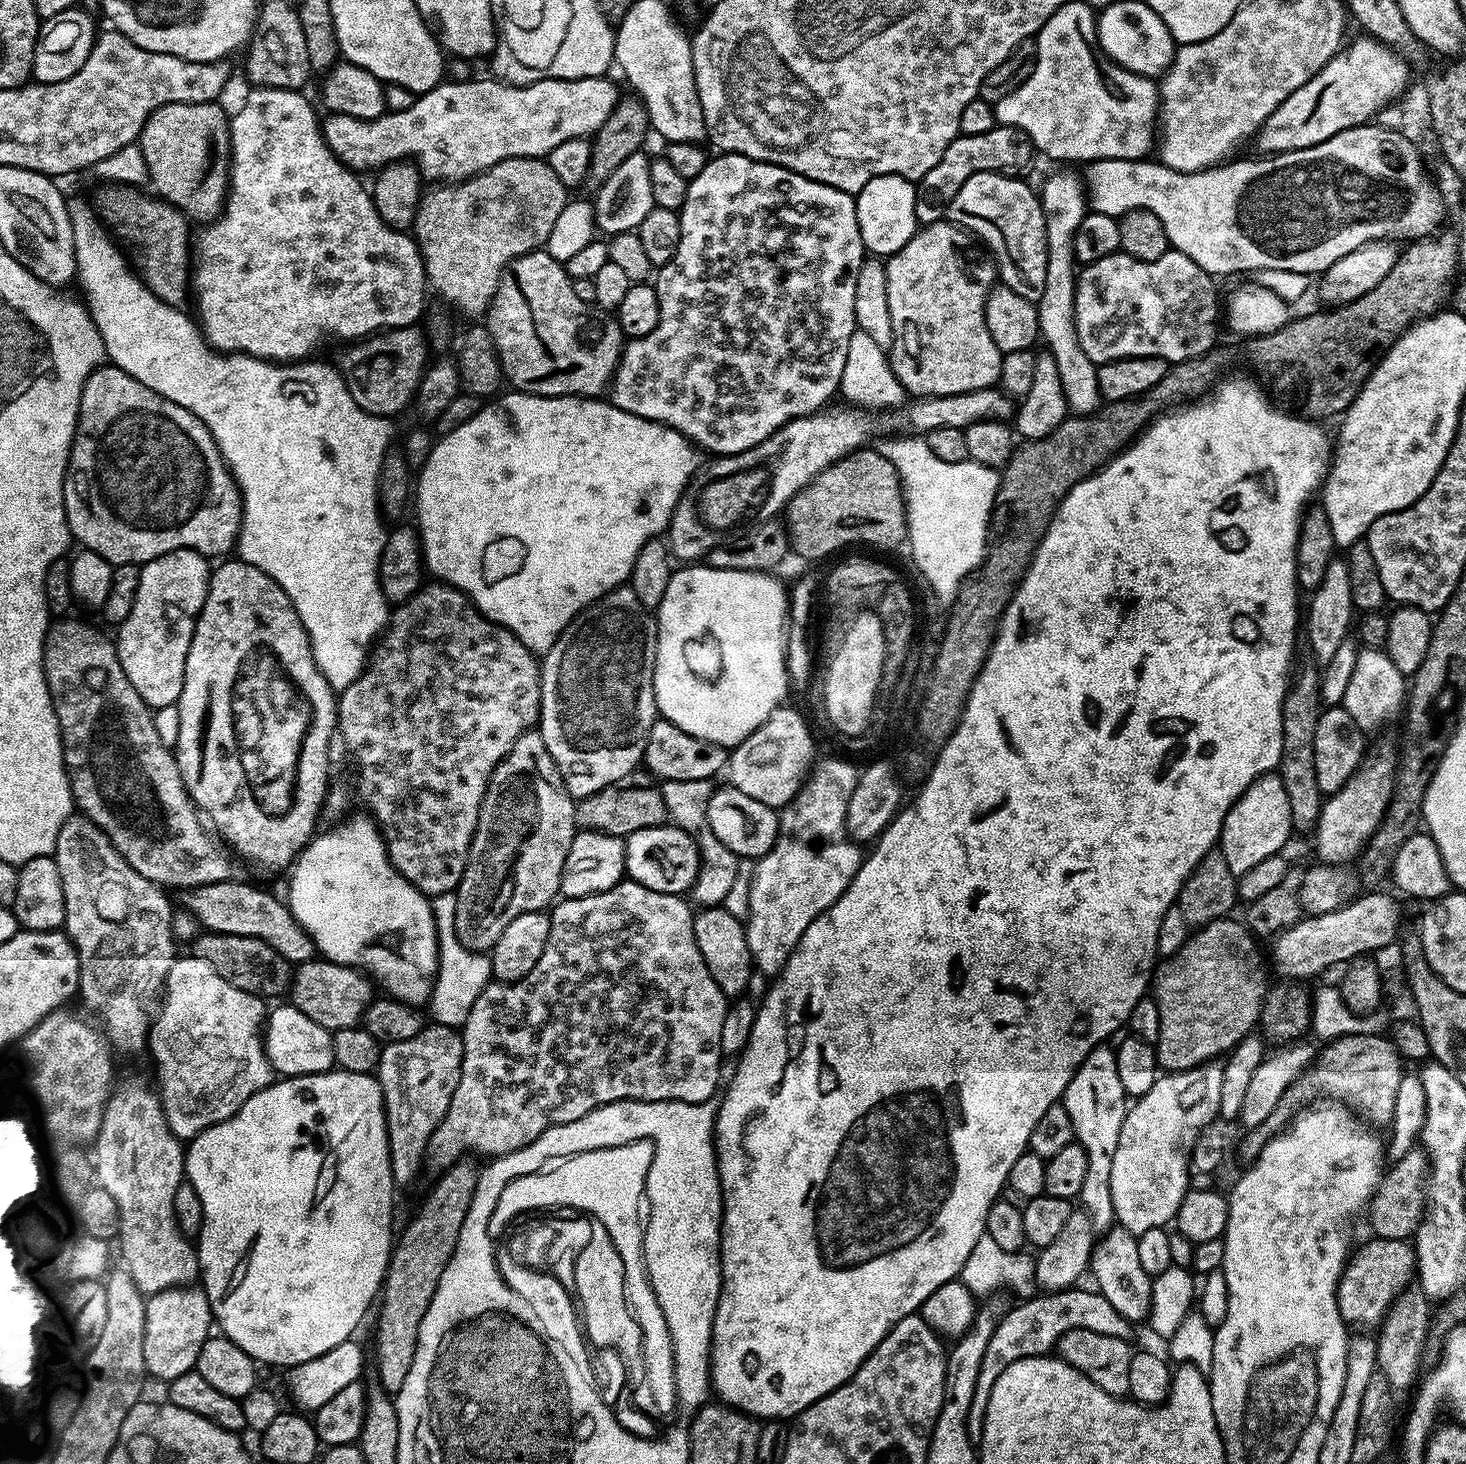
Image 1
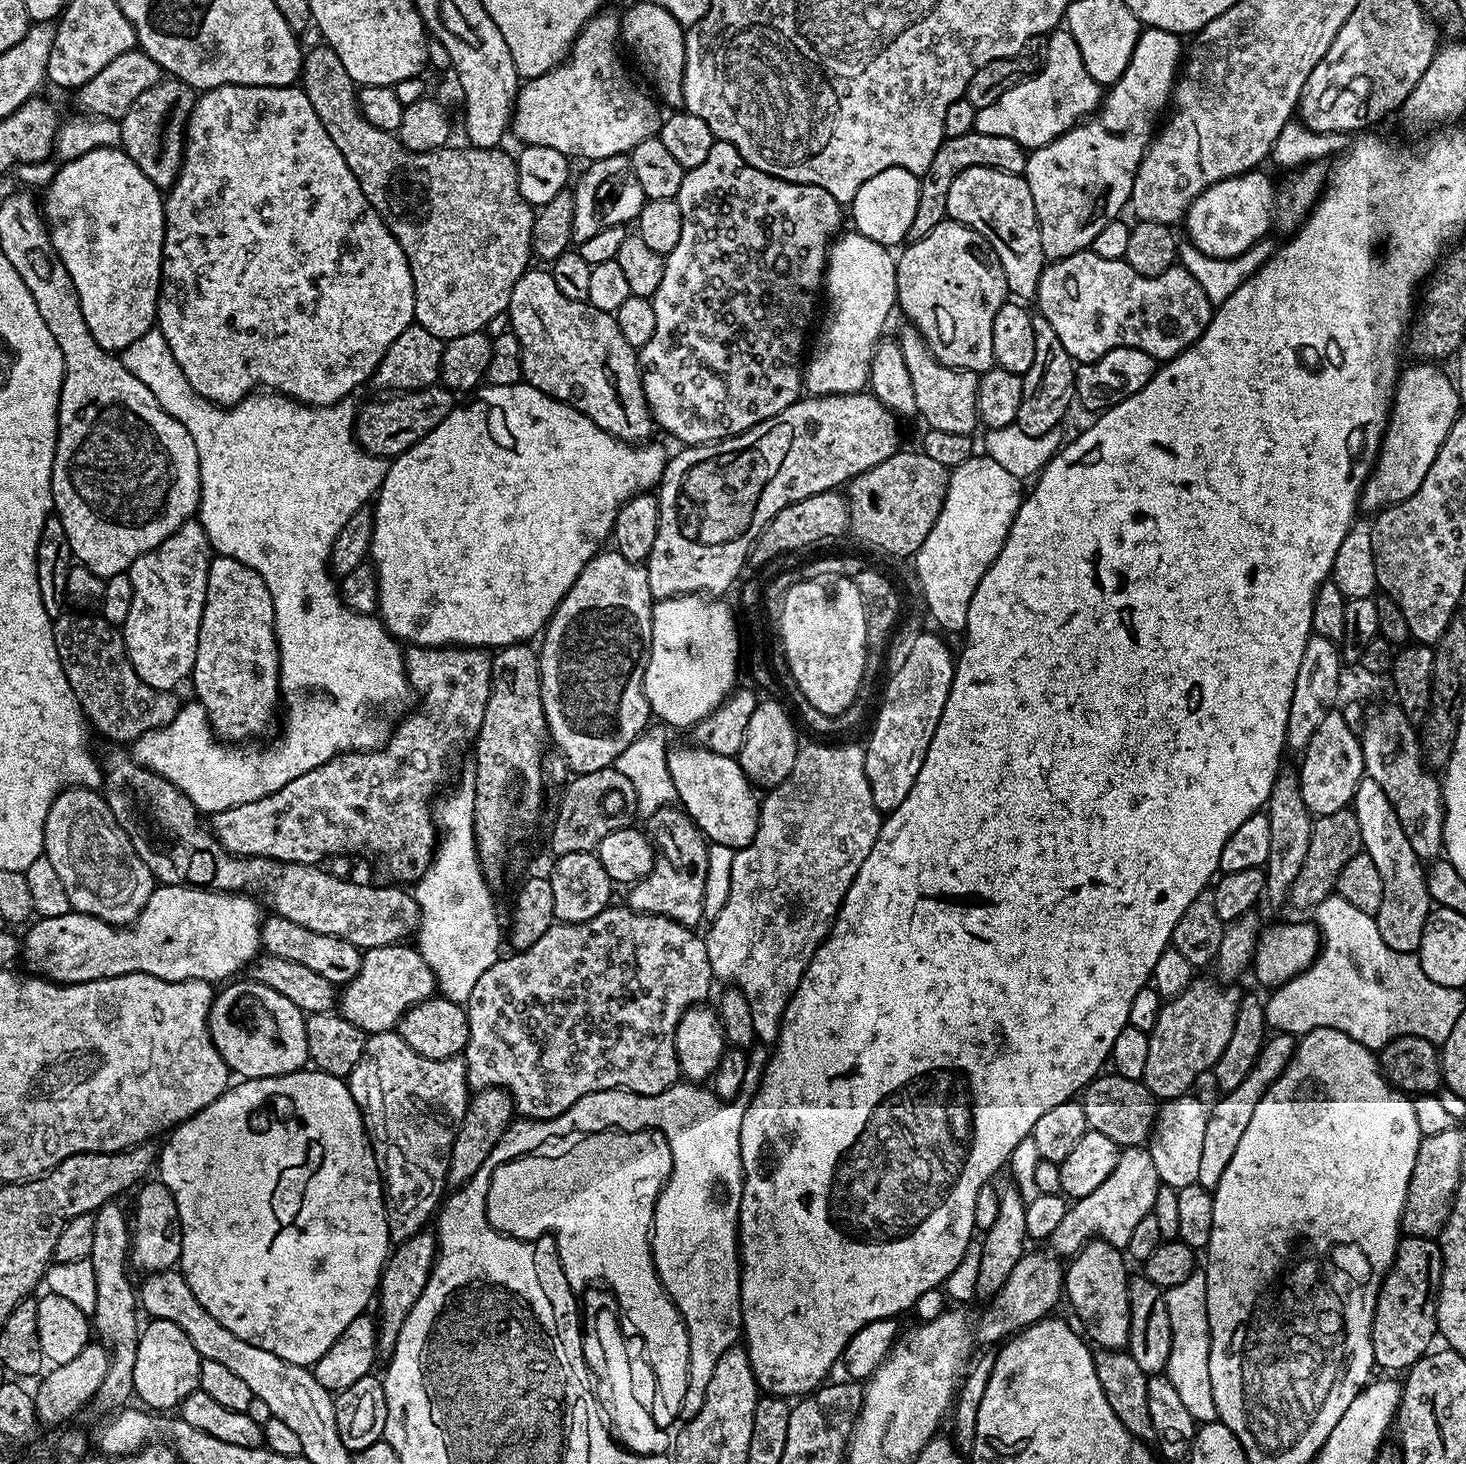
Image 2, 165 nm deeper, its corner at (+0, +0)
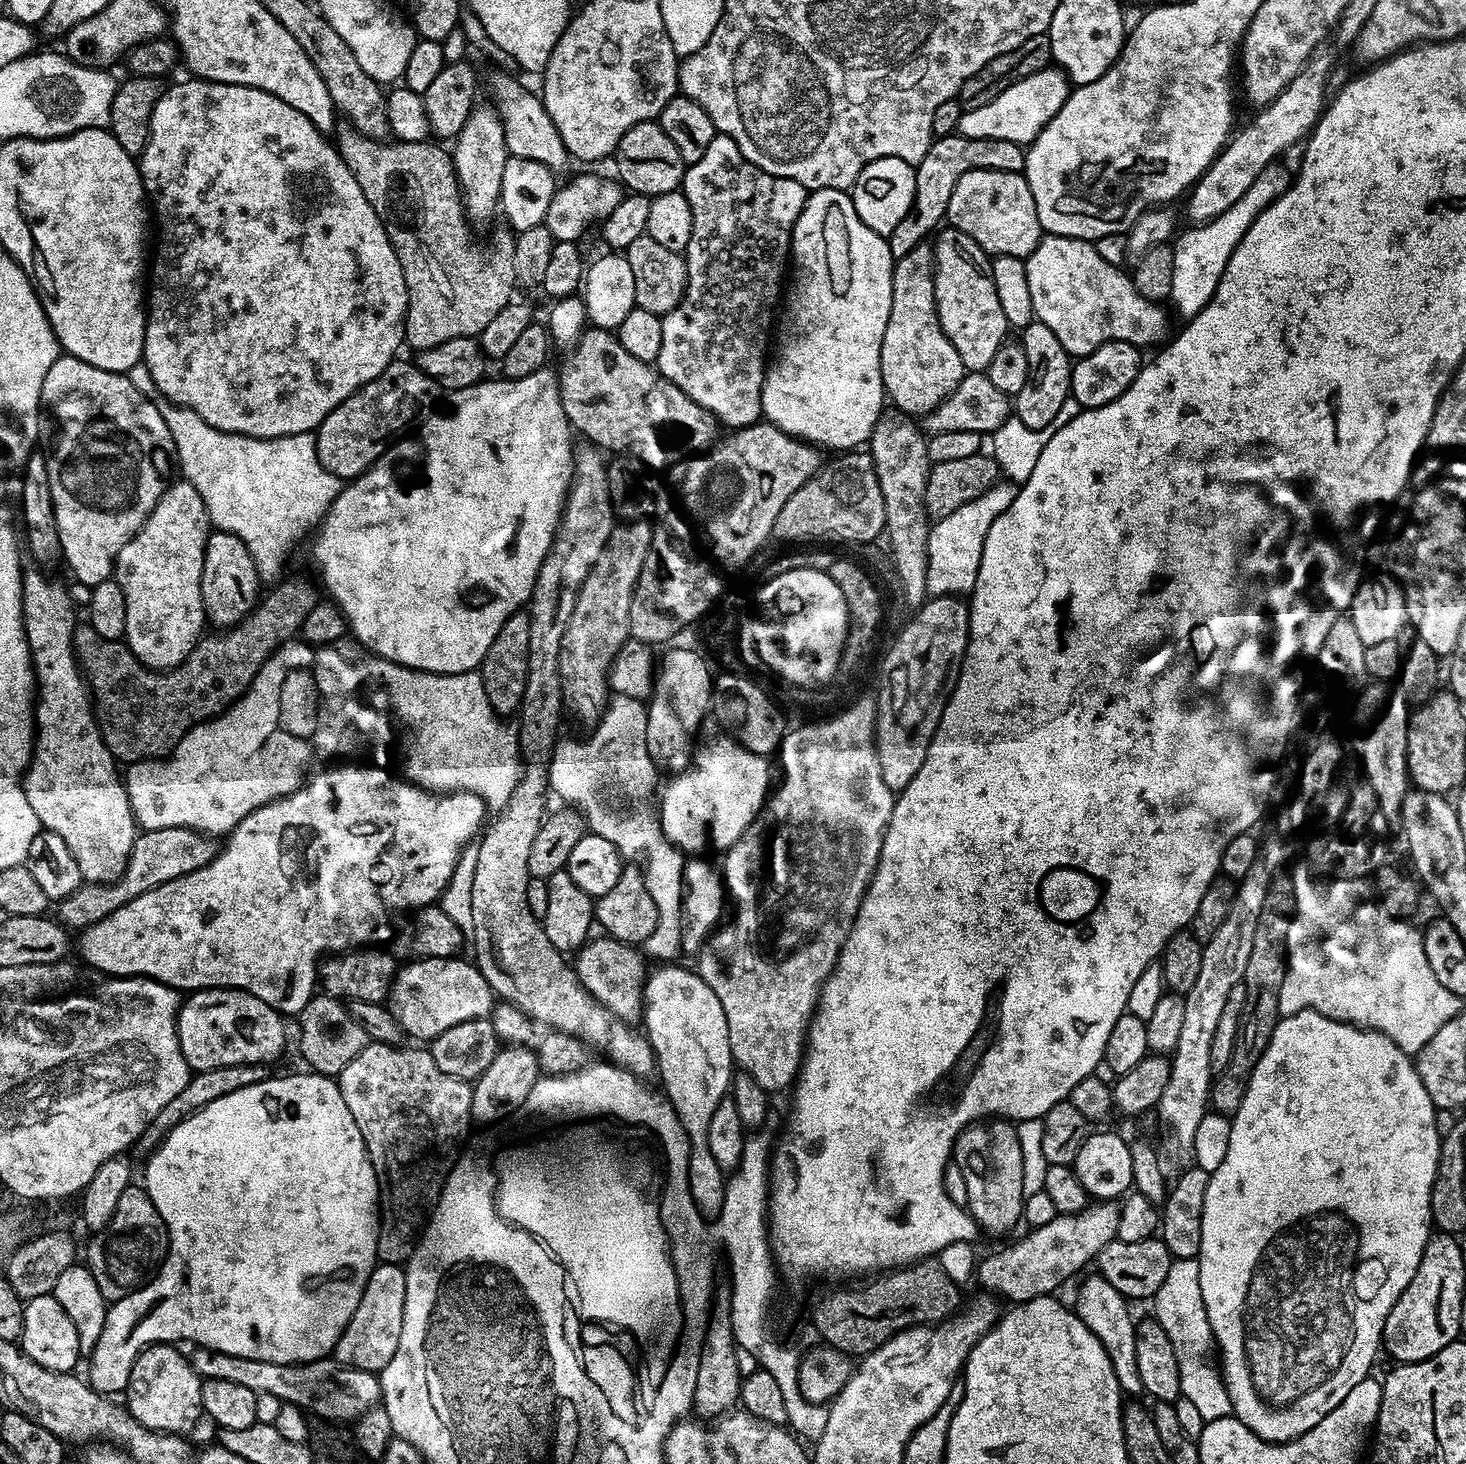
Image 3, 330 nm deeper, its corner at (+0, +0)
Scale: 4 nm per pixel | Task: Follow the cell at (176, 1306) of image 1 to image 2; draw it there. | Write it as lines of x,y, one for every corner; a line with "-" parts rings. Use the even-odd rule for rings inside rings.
149,1319
147,1323
143,1325
140,1333
140,1341
136,1347
136,1357
134,1358
134,1386
132,1387
135,1399
140,1399
139,1403
148,1410
176,1410
179,1409
180,1404
188,1395
194,1391
197,1391
200,1386
200,1362
201,1358
198,1354
198,1350
194,1350
194,1342
190,1342
190,1338
186,1338
186,1330
182,1330
182,1326
178,1326
174,1322
169,1320
154,1320

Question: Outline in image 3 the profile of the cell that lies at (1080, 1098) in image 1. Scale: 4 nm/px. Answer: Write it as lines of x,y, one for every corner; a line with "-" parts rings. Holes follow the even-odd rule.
1104,1266
1091,1268
1079,1280
1075,1292
1074,1311
1076,1317
1082,1322
1082,1326
1086,1326
1086,1330
1090,1330
1090,1334
1098,1342
1098,1346
1102,1346
1102,1350
1106,1354
1106,1360
1110,1362
1110,1370
1114,1370
1117,1385
1128,1390
1139,1389
1141,1383
1136,1351
1138,1312
1137,1309
1132,1309
1135,1308
1134,1301
1122,1290
1118,1290
1118,1284
1114,1282
1107,1267

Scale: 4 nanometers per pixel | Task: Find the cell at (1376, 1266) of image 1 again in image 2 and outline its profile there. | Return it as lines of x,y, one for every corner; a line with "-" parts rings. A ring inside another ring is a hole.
1404,1236
1401,1239
1400,1247
1396,1250
1396,1262
1380,1281
1380,1293
1372,1319
1372,1363
1377,1369
1385,1368
1388,1374
1403,1373
1433,1347
1432,1339
1438,1336
1436,1296
1440,1292
1443,1269
1444,1259
1435,1239
1417,1236

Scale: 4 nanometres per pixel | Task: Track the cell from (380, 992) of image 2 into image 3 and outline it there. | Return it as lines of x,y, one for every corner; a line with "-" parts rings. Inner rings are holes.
447,956
446,958
426,958
425,960
409,960
397,971
396,977
392,980
392,989
388,992
388,999
386,1001
388,1009
394,1014
394,1018
398,1018
398,1024
402,1026
405,1037
411,1038
416,1042
430,1042
438,1034
442,1034
442,1030
450,1030
450,1026
458,1026
458,1022
470,1022
471,1020
485,1019
491,1013
494,1007
494,993
486,982
486,978
480,973
480,969
476,967
475,963
460,960
456,956

